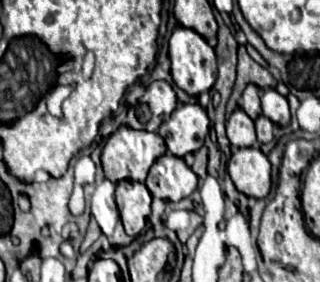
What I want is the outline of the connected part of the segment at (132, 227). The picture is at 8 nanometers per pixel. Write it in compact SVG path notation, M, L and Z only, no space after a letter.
M130 179L116 183L116 205L128 235L136 237L144 229L150 215L150 203L152 195L144 183Z

